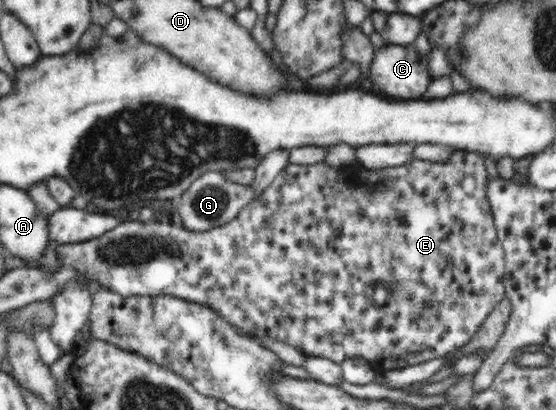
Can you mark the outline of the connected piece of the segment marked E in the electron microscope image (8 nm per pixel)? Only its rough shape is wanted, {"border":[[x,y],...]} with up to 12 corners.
{"border":[[480,153],[290,163],[206,233],[58,257],[334,363],[404,369],[505,298]]}

